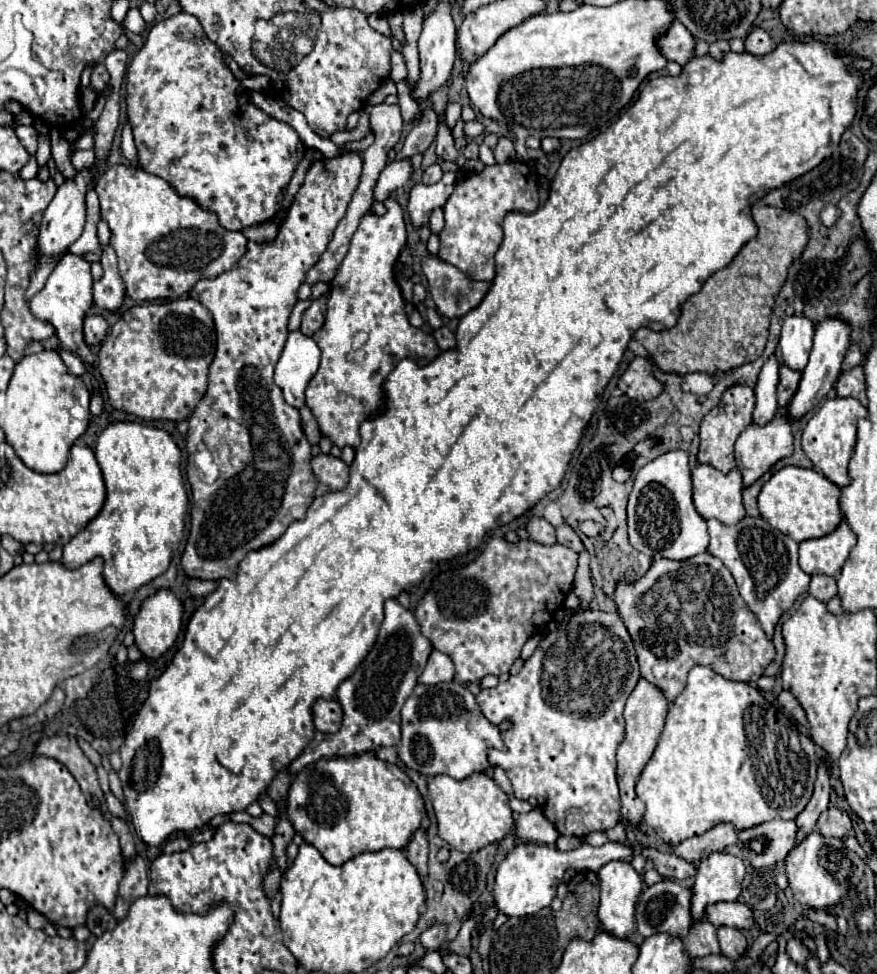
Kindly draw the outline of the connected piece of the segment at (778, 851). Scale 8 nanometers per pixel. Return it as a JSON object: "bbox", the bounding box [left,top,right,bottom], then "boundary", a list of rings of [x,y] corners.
{"bbox":[738,820,796,868],"boundary":[[[770,820],[738,834],[738,846],[754,868],[772,868],[796,846],[796,820]]]}

